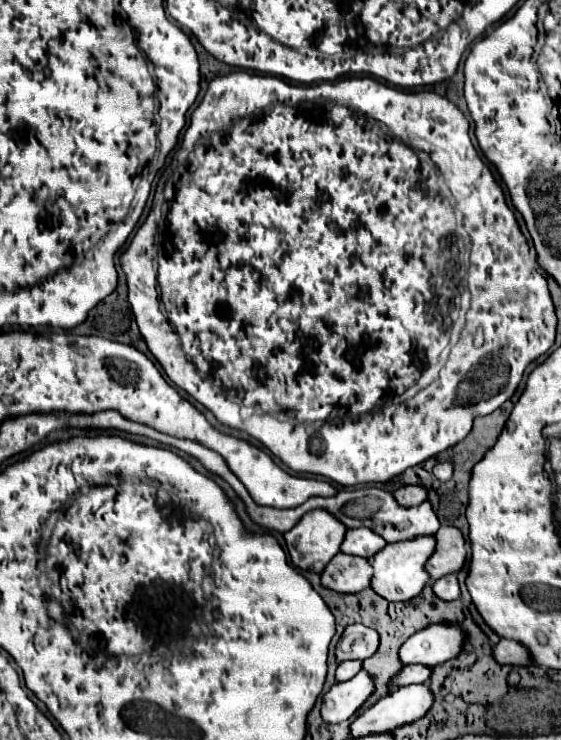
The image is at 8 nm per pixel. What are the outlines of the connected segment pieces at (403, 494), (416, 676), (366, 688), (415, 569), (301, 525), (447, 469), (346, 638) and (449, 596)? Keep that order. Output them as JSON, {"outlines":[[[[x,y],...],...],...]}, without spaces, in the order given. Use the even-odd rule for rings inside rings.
{"outlines":[[[[401,486],[399,490],[393,492],[393,496],[401,506],[417,506],[427,500],[427,490],[421,486]]],[[[419,664],[403,666],[403,670],[399,670],[399,674],[389,680],[389,692],[409,684],[423,684],[429,680],[429,676],[431,676],[431,668],[427,666],[419,666]]],[[[359,672],[347,682],[333,684],[333,688],[323,696],[321,718],[327,724],[339,724],[351,718],[371,692],[373,692],[373,680],[365,672]]],[[[421,536],[421,538],[413,538],[413,540],[405,540],[405,542],[393,542],[387,544],[381,552],[377,552],[371,558],[371,566],[373,566],[373,578],[371,578],[371,588],[375,590],[375,594],[381,594],[381,598],[389,600],[389,602],[405,602],[415,598],[417,594],[421,594],[423,586],[429,582],[429,576],[425,572],[425,562],[427,558],[433,554],[433,536]]],[[[313,510],[313,512],[307,512],[305,518],[301,518],[297,526],[293,526],[283,538],[285,538],[287,550],[291,554],[291,562],[295,568],[321,574],[323,568],[329,564],[329,560],[339,552],[343,536],[345,536],[345,526],[341,526],[337,518],[333,518],[325,510]]],[[[445,462],[445,464],[435,464],[433,476],[435,476],[439,482],[447,482],[447,480],[451,480],[451,476],[453,476],[453,466],[451,466],[449,462]]],[[[351,624],[345,628],[341,640],[335,648],[337,662],[343,660],[365,660],[369,658],[379,646],[379,634],[373,628],[363,624]]],[[[447,574],[443,578],[439,578],[437,582],[433,582],[433,592],[435,596],[439,596],[441,600],[445,602],[451,602],[451,600],[457,600],[459,598],[459,582],[457,582],[457,576],[455,574]]]]}

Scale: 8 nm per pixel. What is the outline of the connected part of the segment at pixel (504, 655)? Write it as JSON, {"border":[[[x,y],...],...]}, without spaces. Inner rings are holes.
{"border":[[[499,640],[493,646],[493,658],[497,658],[501,664],[529,664],[529,654],[513,640]]]}

